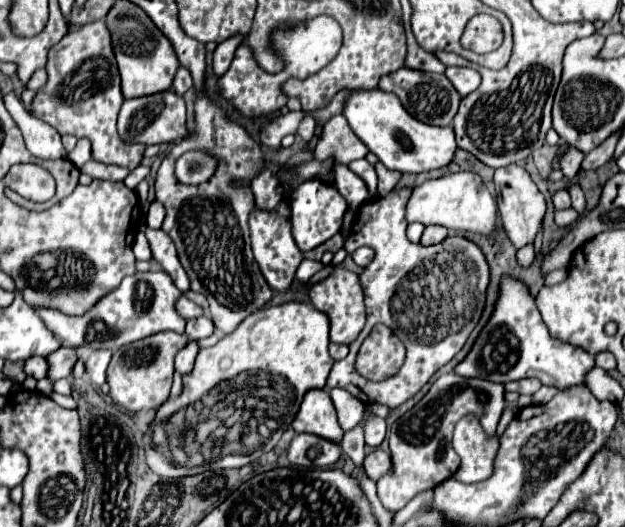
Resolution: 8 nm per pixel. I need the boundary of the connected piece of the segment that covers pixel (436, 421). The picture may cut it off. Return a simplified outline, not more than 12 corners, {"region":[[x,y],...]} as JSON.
{"region":[[440,375],[390,429],[390,511],[450,479],[456,421],[494,435],[504,385]]}

